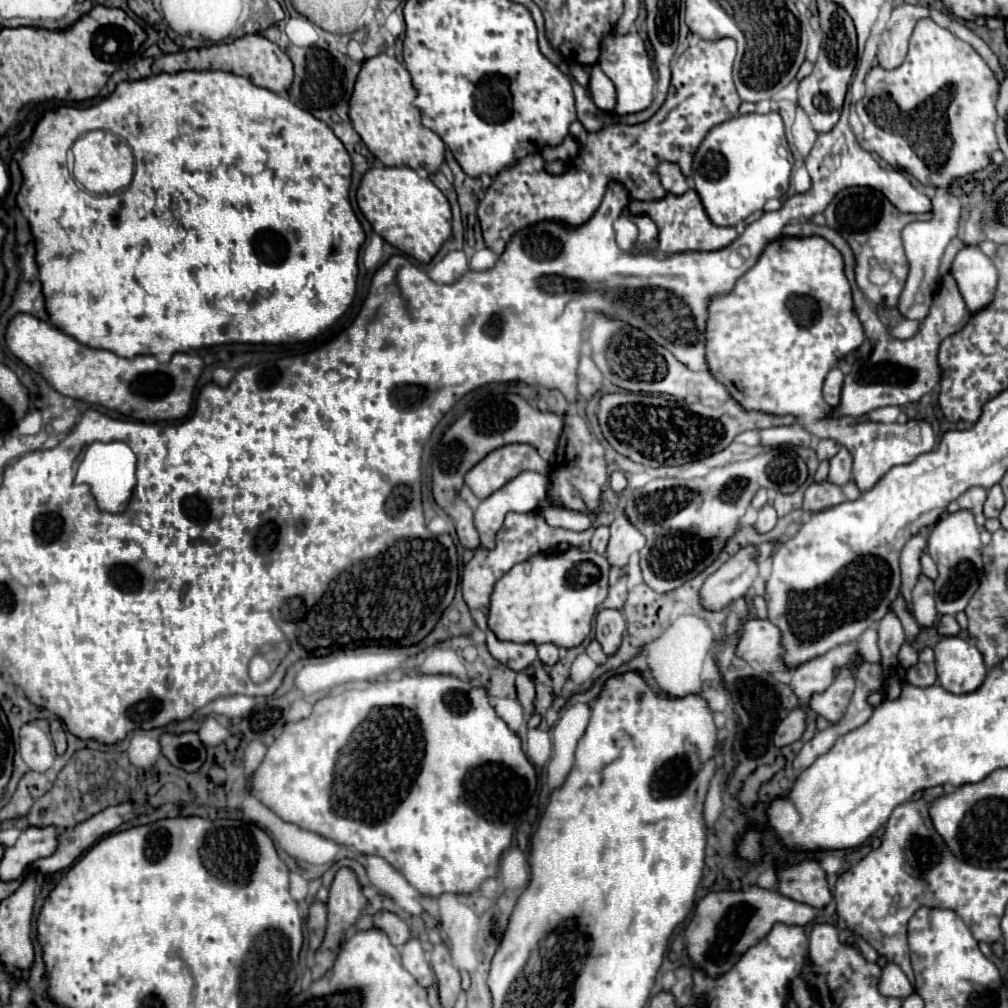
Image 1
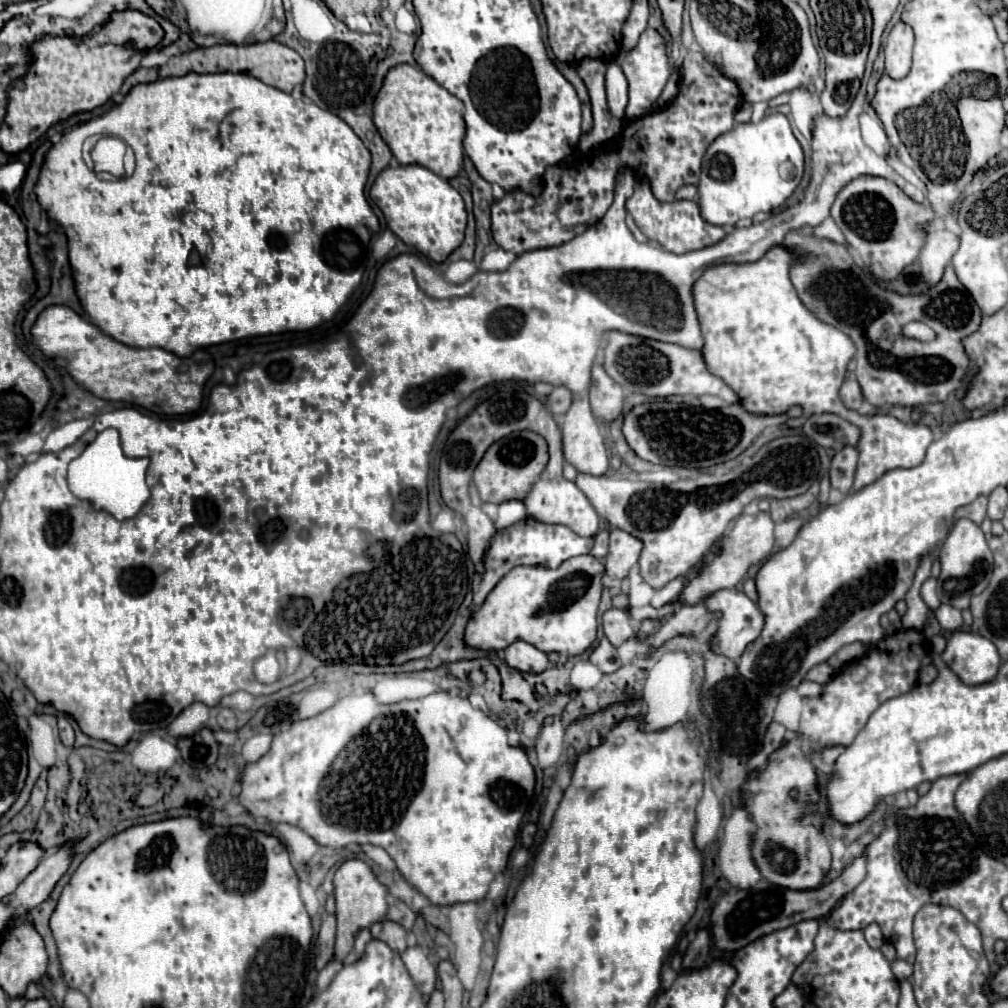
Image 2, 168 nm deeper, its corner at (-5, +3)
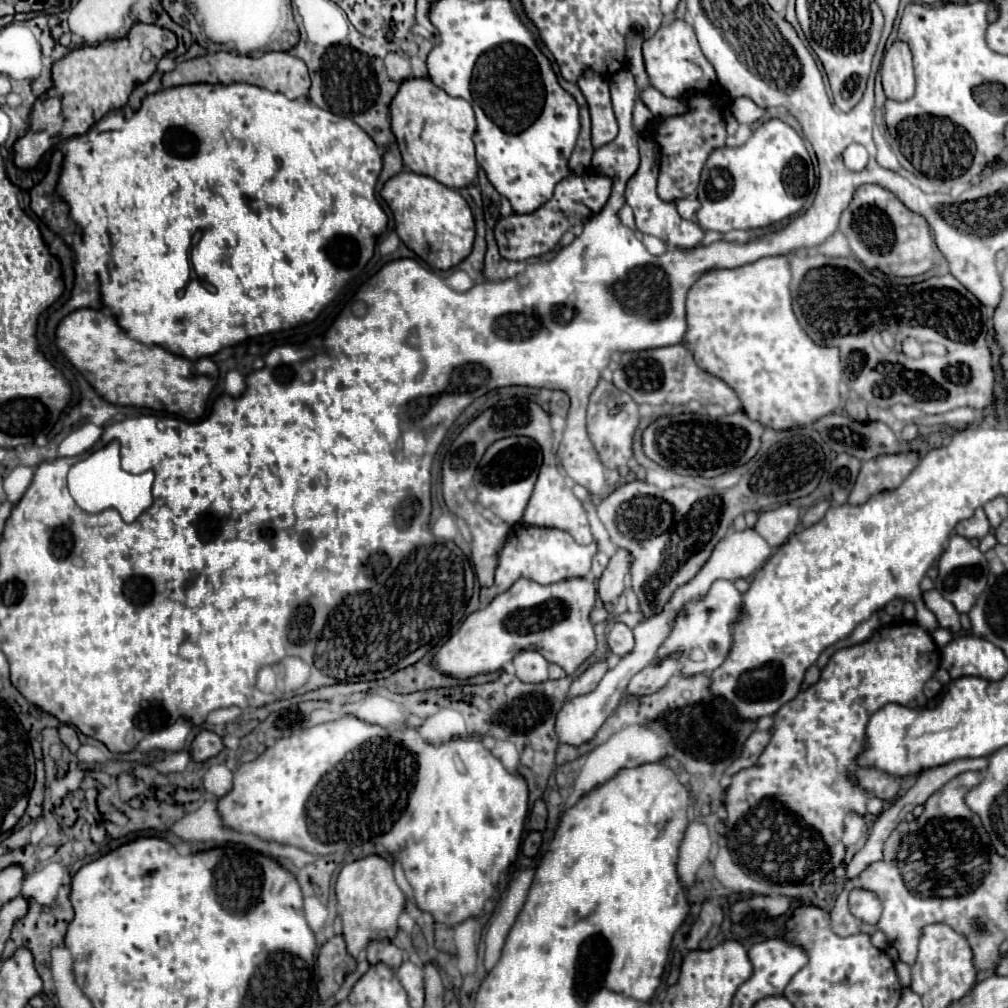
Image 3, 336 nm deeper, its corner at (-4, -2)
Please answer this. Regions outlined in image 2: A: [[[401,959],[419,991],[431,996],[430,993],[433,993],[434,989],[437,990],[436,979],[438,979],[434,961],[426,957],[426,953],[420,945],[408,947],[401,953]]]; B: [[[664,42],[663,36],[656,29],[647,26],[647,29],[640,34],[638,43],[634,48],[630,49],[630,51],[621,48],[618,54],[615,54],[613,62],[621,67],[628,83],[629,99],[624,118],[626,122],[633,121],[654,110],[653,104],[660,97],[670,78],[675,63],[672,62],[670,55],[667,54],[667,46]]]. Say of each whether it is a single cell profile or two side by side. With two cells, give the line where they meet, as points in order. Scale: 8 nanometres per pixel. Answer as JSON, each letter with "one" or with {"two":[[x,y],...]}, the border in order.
{"A":"one","B":"one"}

